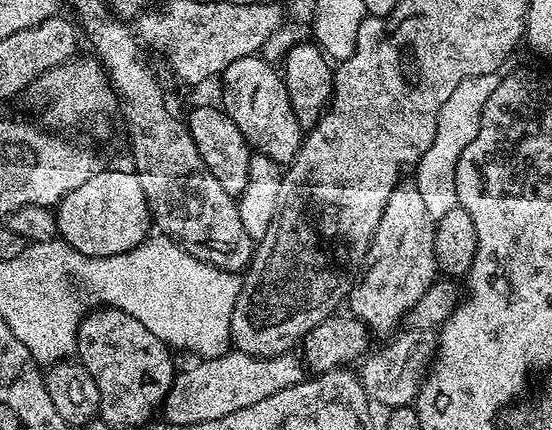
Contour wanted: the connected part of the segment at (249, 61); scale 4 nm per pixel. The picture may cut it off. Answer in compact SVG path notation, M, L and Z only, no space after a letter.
M261 55L236 58L232 66L220 73L222 80L222 111L240 126L240 134L249 142L251 149L259 156L272 158L283 166L293 160L300 150L304 130L292 114L292 102L288 102L286 83L282 81L279 69Z

